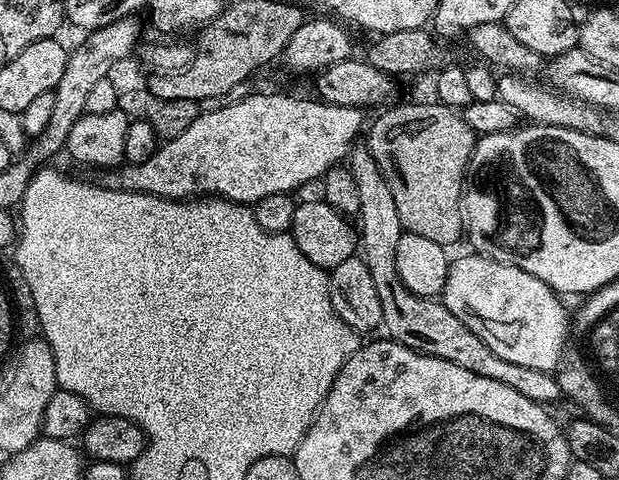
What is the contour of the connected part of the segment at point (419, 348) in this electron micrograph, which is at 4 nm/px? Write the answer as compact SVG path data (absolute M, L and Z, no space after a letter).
M369 147L351 148L348 167L352 178L356 178L356 194L360 194L360 210L356 217L356 224L360 229L360 257L372 274L373 285L380 298L383 310L381 327L386 330L385 335L396 343L408 346L417 352L444 358L448 362L456 362L456 366L464 366L464 370L472 370L472 374L484 374L484 378L504 382L504 386L512 386L512 390L524 394L524 398L532 398L532 402L537 404L550 406L554 399L559 399L562 390L558 385L557 375L532 370L532 366L516 366L516 362L504 362L504 358L492 354L492 350L488 350L488 346L484 346L484 342L480 342L480 338L476 338L476 334L472 334L472 330L468 330L468 326L464 326L464 322L460 322L460 318L456 318L452 310L445 308L441 299L412 294L412 290L408 290L404 282L400 282L400 274L396 274L396 246L400 242L404 229L400 222L400 214L396 214L396 202L392 199L392 190L388 190L388 182L384 182L384 174L380 174L380 166L376 166L376 158L372 158Z

